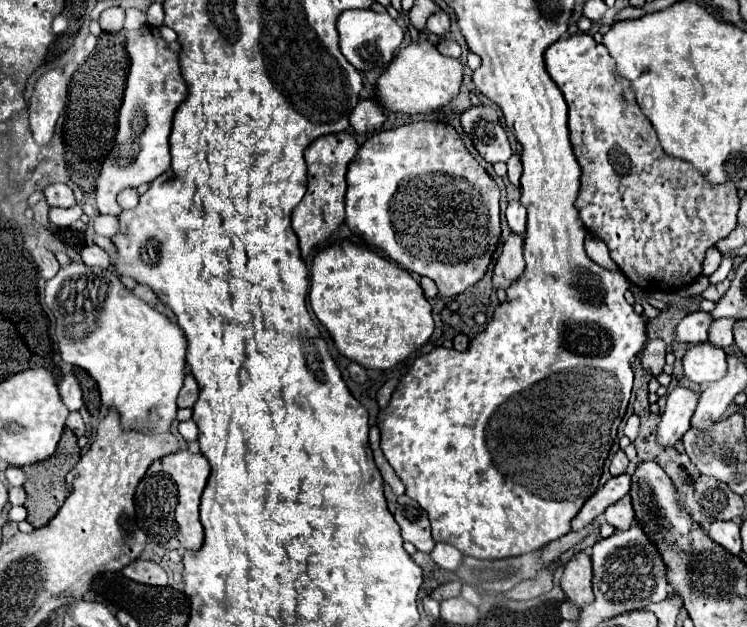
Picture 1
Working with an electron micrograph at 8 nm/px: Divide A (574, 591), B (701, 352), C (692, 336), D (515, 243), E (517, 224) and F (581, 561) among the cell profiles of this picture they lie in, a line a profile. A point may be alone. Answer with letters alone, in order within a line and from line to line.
A F
B
C
D
E

